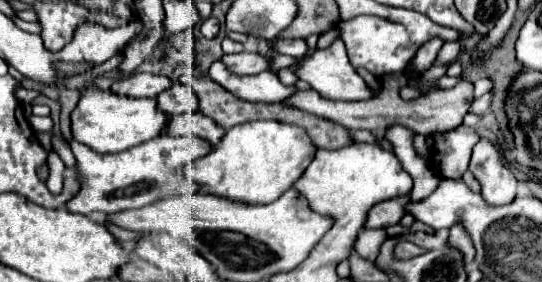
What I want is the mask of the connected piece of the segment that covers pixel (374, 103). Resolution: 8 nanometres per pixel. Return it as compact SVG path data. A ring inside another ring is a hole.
M405 73L386 74L383 82L383 90L379 96L373 96L373 98L361 100L361 102L333 102L327 98L321 98L315 90L307 90L307 92L293 94L289 100L285 100L285 104L299 108L299 110L307 110L321 118L333 120L351 130L365 128L371 132L383 132L391 124L403 124L411 130L415 130L417 134L429 136L431 132L447 132L447 130L457 128L463 122L463 116L469 112L471 102L473 102L473 84L467 80L459 82L451 90L431 90L427 96L421 96L419 100L401 98L399 90L408 85L408 77Z

